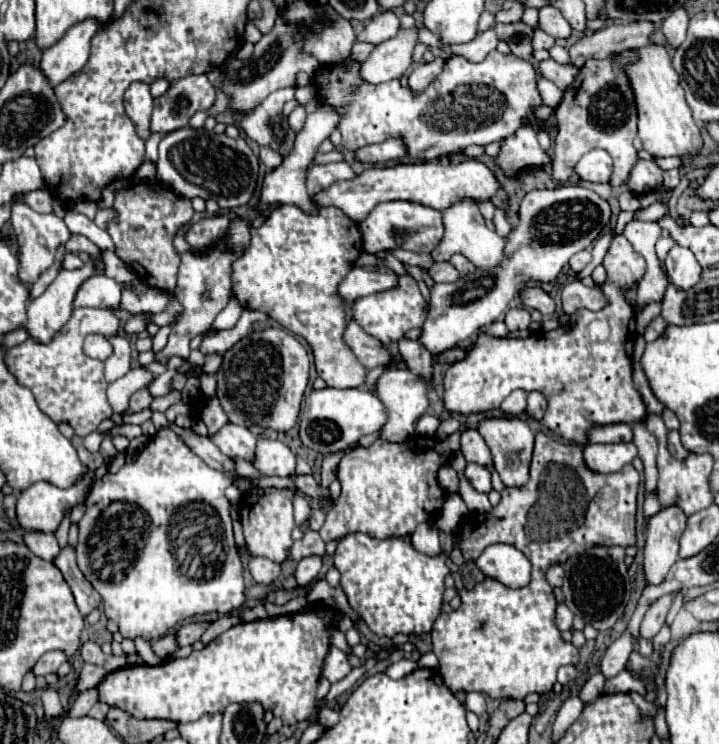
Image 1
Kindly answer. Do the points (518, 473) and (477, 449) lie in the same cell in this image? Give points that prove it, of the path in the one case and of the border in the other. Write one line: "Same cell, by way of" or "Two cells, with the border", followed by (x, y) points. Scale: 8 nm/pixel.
Two cells, with the border (477, 430), (490, 448), (493, 457), (492, 469)

